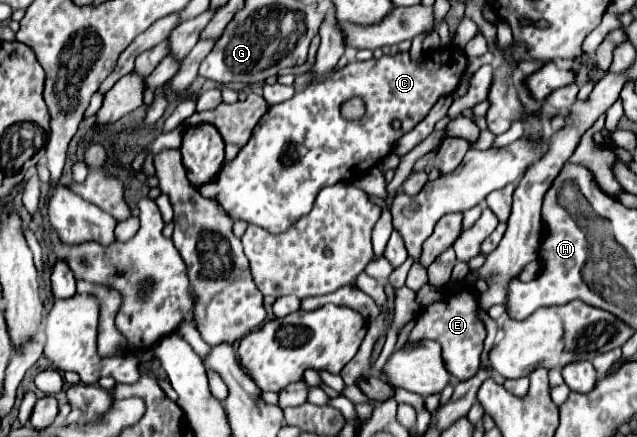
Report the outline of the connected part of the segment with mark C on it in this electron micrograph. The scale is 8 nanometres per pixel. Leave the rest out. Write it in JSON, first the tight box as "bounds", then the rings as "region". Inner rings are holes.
{"bounds":[214,47,466,235],"region":[[[450,47],[450,51],[432,51],[432,55],[426,55],[422,65],[416,65],[408,53],[384,55],[382,59],[370,59],[364,63],[352,61],[346,67],[332,73],[326,81],[314,81],[306,85],[302,91],[296,91],[296,95],[286,103],[270,105],[258,121],[258,125],[254,127],[250,141],[240,149],[240,153],[232,161],[224,161],[222,169],[216,175],[218,193],[214,201],[232,219],[242,219],[246,223],[260,225],[272,235],[286,233],[300,217],[312,211],[314,199],[320,193],[320,189],[340,181],[356,181],[374,165],[378,165],[392,151],[396,139],[412,131],[414,125],[428,115],[432,105],[440,97],[456,91],[464,69],[466,55],[460,49]],[[354,95],[360,95],[366,103],[366,115],[358,123],[344,121],[340,115],[340,103]],[[396,119],[402,121],[400,131],[392,129],[392,121]]]}

